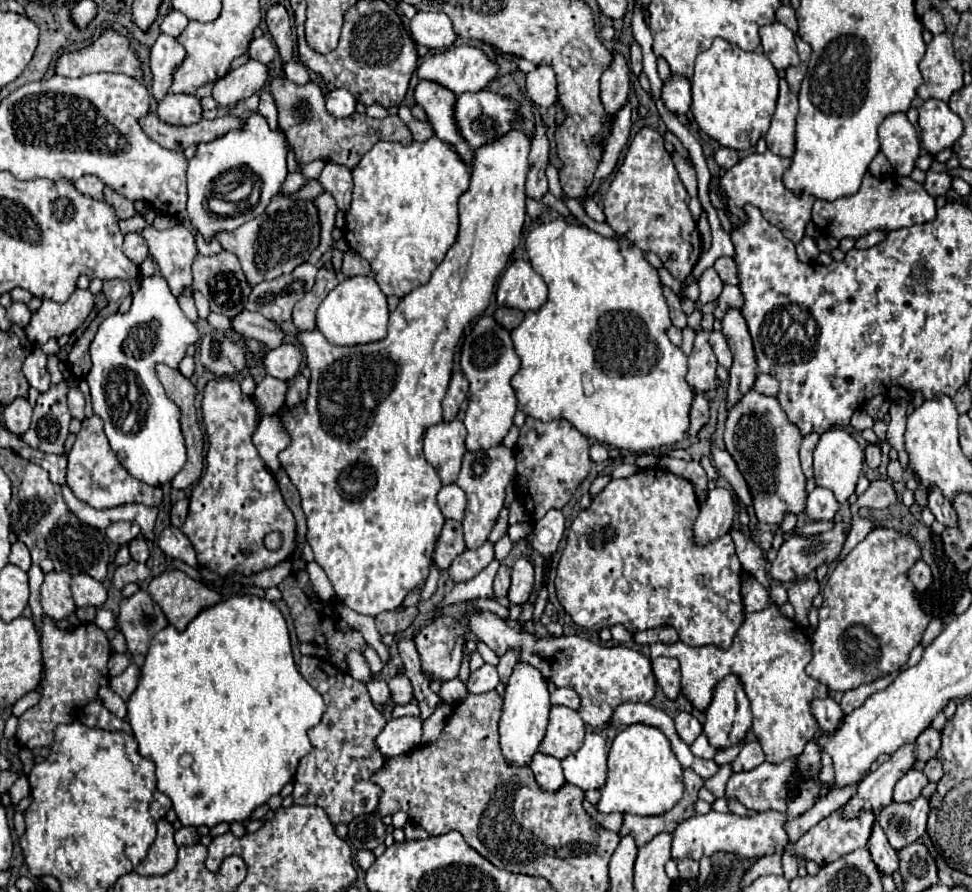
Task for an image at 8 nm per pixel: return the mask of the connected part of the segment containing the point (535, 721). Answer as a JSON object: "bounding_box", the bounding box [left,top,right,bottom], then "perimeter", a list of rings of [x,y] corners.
{"bounding_box":[499,664,549,766],"perimeter":[[[515,664],[509,684],[505,688],[503,698],[503,714],[499,720],[499,736],[501,736],[501,750],[509,766],[529,766],[533,756],[539,752],[539,746],[545,738],[547,718],[549,718],[549,690],[547,682],[541,680],[541,672],[529,664]]]}

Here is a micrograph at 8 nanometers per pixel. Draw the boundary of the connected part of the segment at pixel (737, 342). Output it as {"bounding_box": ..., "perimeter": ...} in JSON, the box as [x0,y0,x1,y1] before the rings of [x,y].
{"bounding_box":[721,308,757,408],"perimeter":[[[731,308],[721,322],[723,322],[723,336],[733,352],[733,366],[729,370],[729,390],[727,390],[727,406],[731,408],[733,404],[737,404],[737,400],[741,400],[741,396],[753,390],[757,378],[757,360],[741,312]]]}

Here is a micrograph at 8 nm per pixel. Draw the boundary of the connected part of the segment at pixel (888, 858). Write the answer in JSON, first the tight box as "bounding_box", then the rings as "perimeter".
{"bounding_box":[869,824,899,876],"perimeter":[[[877,824],[873,826],[871,838],[869,838],[869,850],[871,850],[871,858],[877,864],[881,874],[891,876],[899,868],[897,852],[889,846],[889,842],[885,840],[885,834],[881,832],[881,828],[877,828]]]}

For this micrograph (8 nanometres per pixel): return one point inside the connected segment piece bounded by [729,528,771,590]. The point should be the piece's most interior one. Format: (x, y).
(750, 555)

